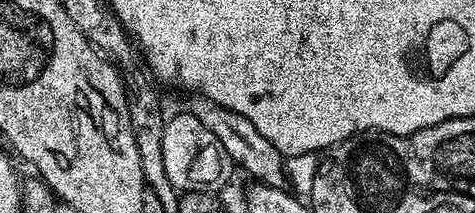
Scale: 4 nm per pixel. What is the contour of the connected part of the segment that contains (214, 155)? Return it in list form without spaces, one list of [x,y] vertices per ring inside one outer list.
[[[181,110],[178,116],[171,115],[164,121],[162,154],[164,169],[178,193],[212,192],[220,193],[220,188],[232,178],[235,165],[224,150],[219,139],[203,126],[189,111]]]

